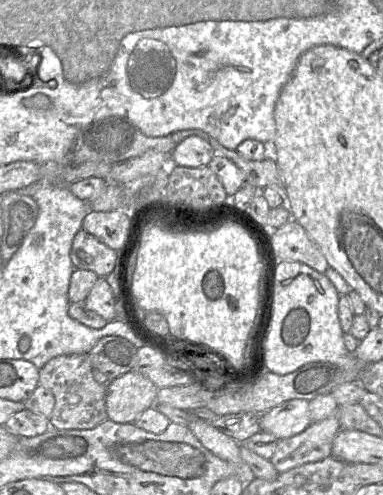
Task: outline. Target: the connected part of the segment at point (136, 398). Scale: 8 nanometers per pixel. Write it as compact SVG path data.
M129 371L111 380L107 385L105 402L108 419L119 424L133 423L140 414L155 405L158 389L137 371Z

